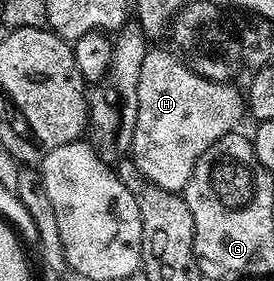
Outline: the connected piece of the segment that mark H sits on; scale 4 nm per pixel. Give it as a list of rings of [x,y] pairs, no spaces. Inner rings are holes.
[[[152,46],[145,53],[145,61],[141,61],[141,77],[137,77],[137,125],[133,133],[133,141],[131,142],[130,158],[134,159],[137,169],[143,174],[144,180],[152,187],[160,187],[166,191],[182,192],[184,185],[189,181],[189,177],[193,173],[193,165],[197,165],[197,161],[201,157],[201,153],[205,153],[205,149],[209,149],[221,137],[232,134],[236,130],[235,127],[239,123],[239,118],[245,115],[245,99],[235,87],[231,87],[230,82],[218,83],[212,79],[206,79],[204,75],[198,75],[190,66],[187,67],[174,55],[171,51],[162,51],[161,48]]]

